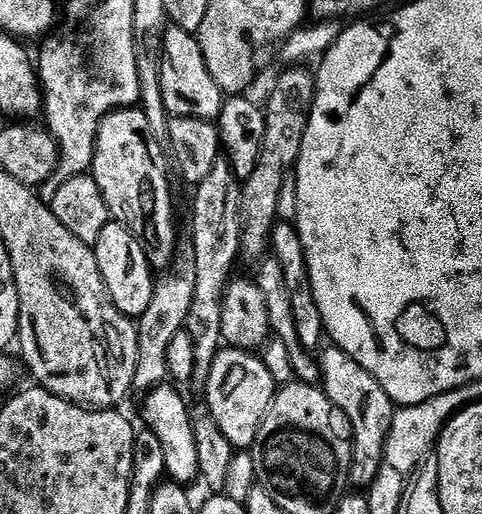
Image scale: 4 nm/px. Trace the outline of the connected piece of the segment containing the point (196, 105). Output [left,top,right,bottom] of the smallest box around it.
[159,26,225,120]

